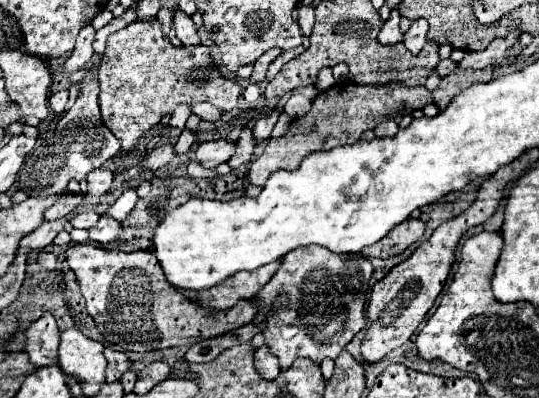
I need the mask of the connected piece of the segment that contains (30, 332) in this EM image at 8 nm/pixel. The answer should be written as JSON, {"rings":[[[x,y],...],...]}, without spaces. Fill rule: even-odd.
{"rings":[[[45,313],[41,319],[33,321],[25,331],[25,353],[29,355],[31,365],[45,367],[57,361],[57,323],[51,313]]]}

